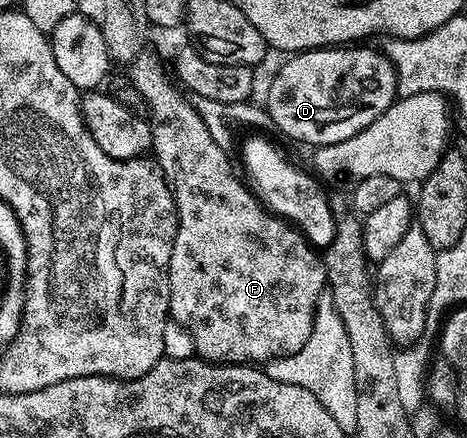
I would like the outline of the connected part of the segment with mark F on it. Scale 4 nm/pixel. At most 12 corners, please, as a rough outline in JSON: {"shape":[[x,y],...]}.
{"shape":[[144,51],[178,224],[171,320],[213,363],[310,339],[324,258]]}

